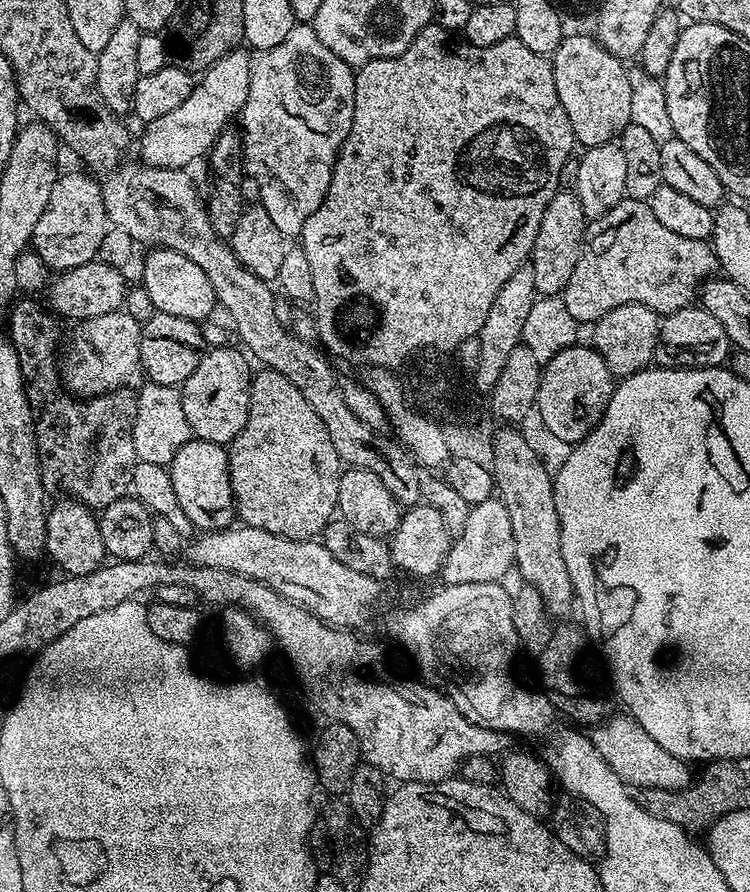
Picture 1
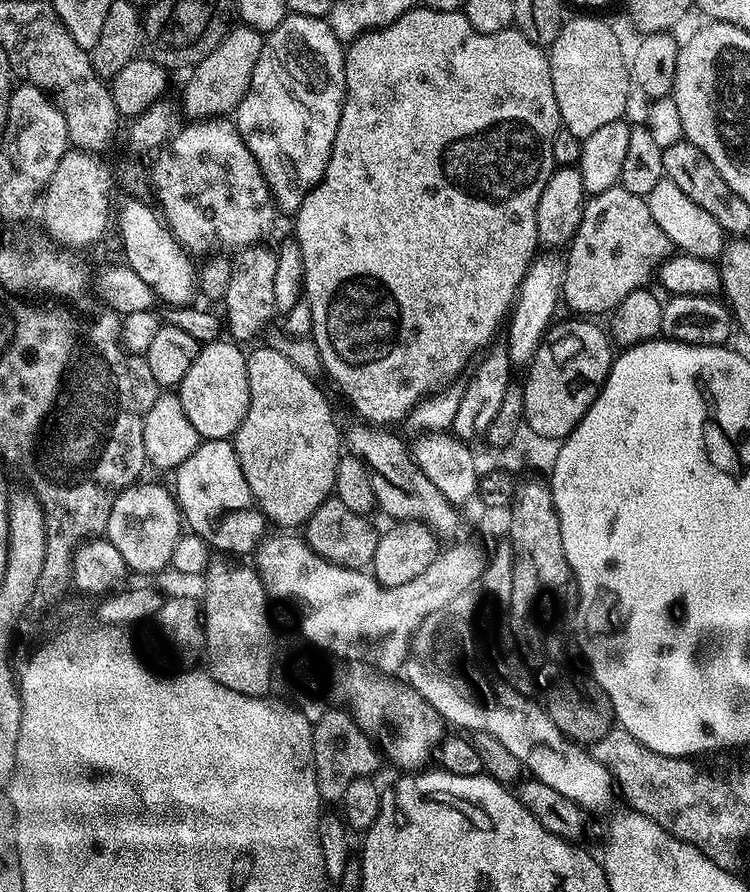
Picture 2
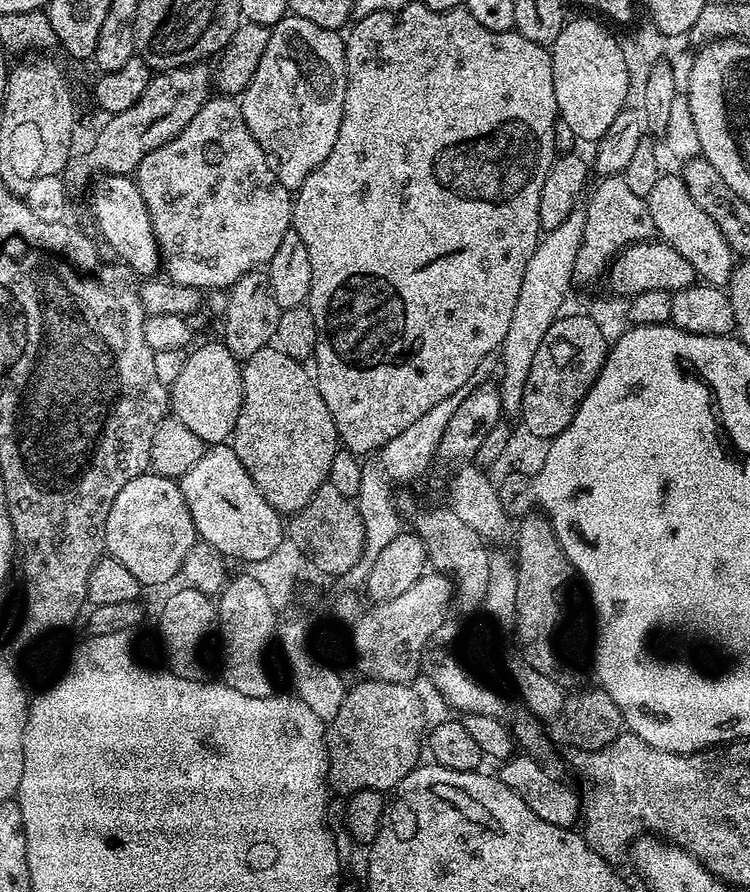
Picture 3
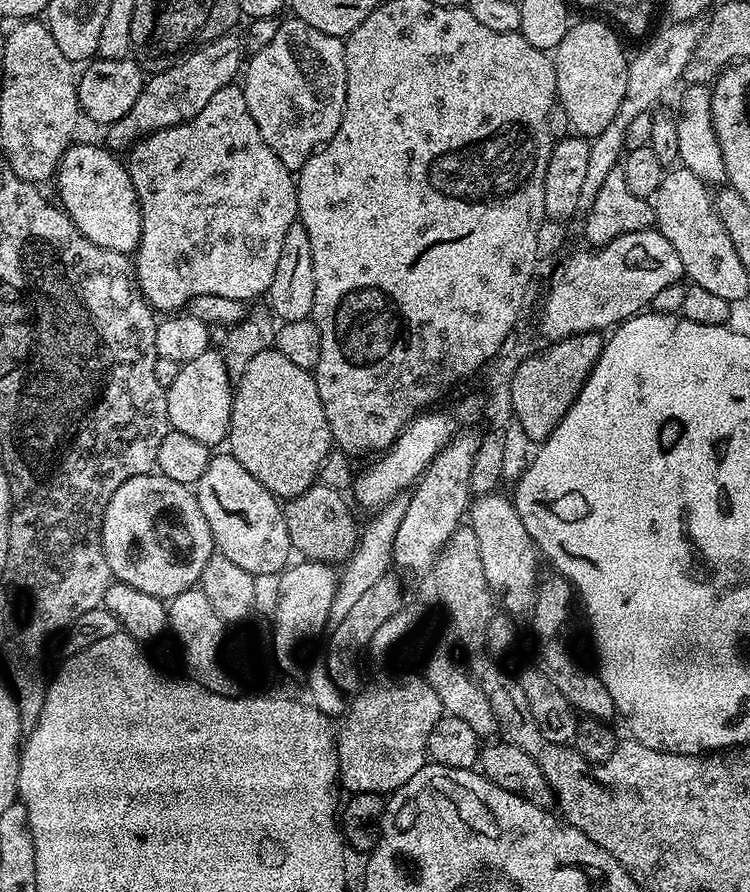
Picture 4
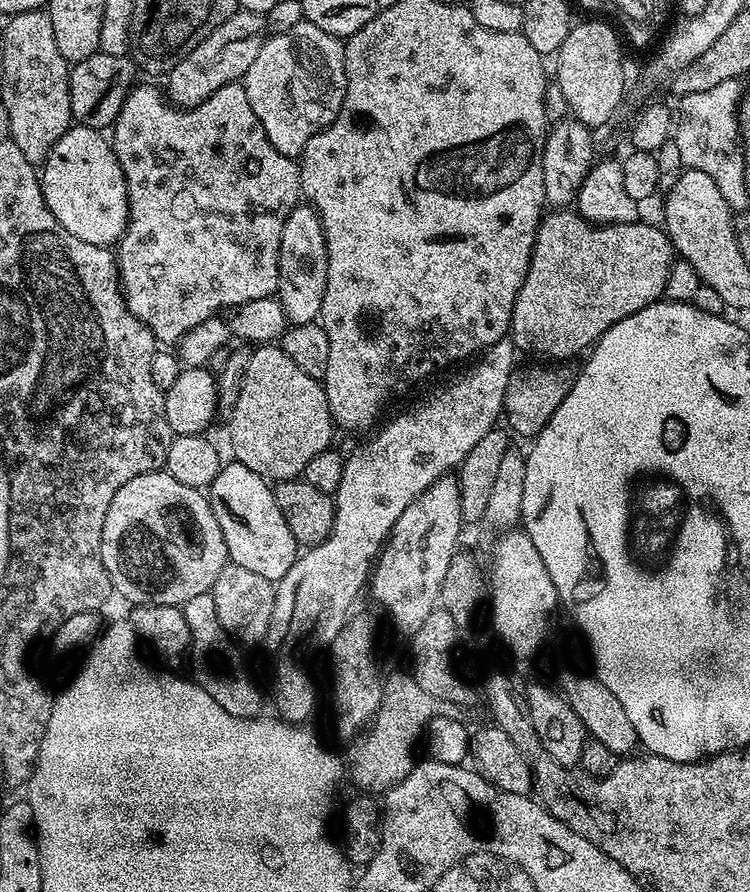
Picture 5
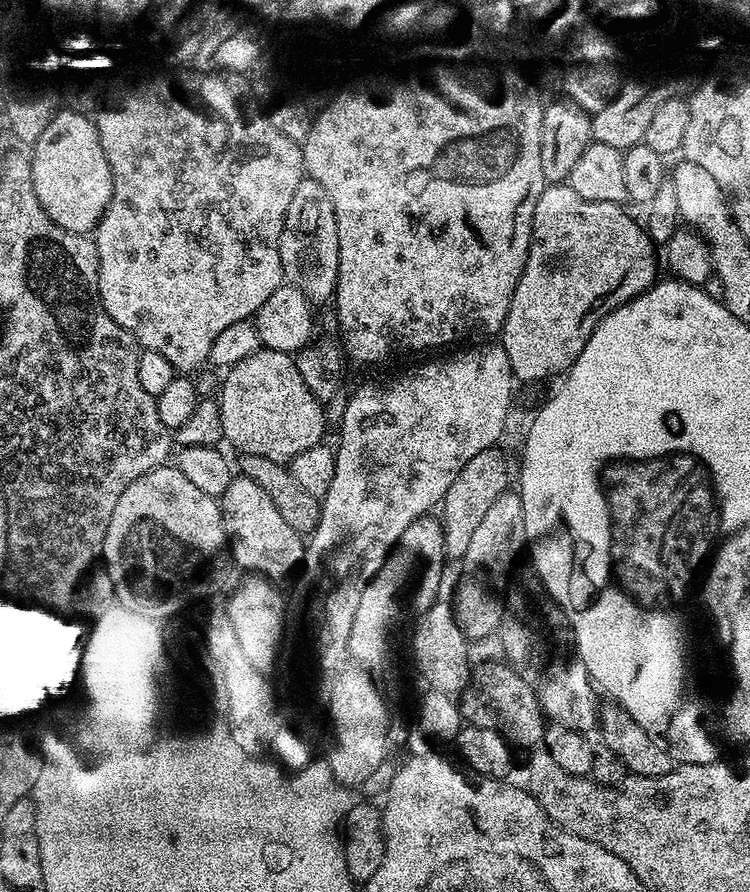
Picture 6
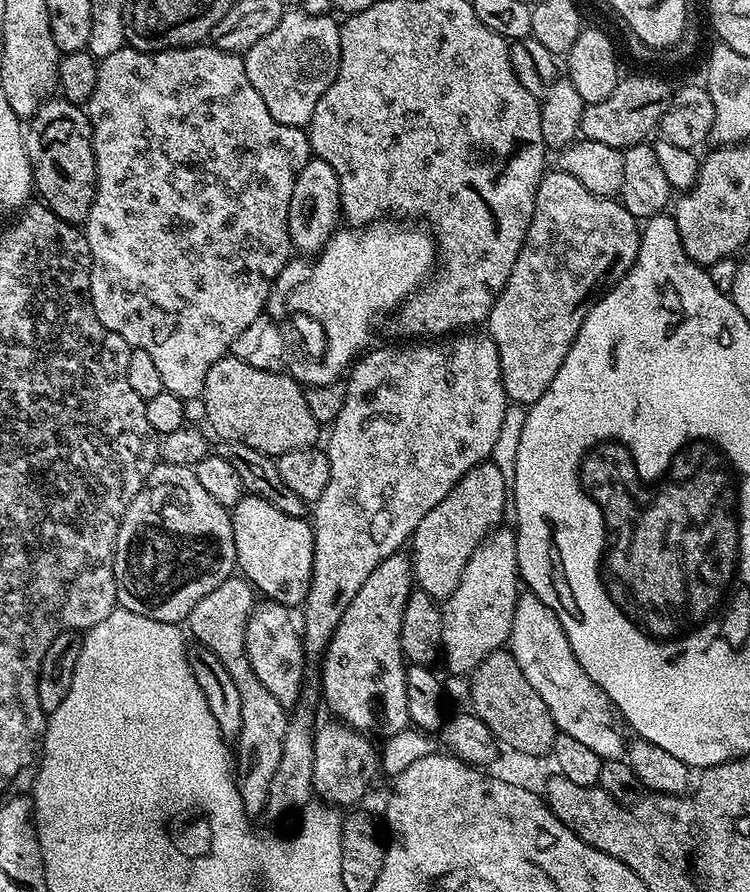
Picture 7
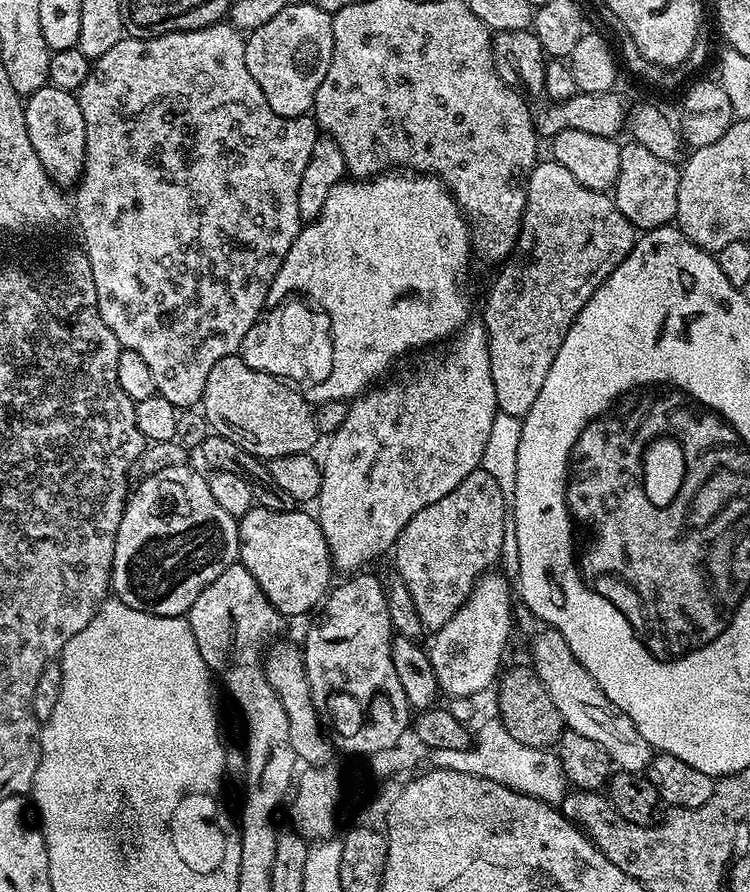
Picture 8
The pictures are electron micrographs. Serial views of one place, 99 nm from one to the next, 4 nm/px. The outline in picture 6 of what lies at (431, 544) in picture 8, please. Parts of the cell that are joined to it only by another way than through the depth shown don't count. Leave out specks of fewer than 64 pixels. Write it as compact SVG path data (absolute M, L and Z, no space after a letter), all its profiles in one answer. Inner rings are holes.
M494 447L482 450L482 454L474 454L474 458L470 458L470 462L466 462L462 470L458 470L458 478L450 482L450 490L446 490L442 501L445 557L464 557L474 530L481 525L482 518L497 501L498 496L509 489L508 460L500 451L499 447Z

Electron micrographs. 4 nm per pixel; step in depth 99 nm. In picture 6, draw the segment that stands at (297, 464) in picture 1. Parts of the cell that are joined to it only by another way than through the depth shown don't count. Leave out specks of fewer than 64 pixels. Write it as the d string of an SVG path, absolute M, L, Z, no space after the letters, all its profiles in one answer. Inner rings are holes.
M269 348L259 351L249 351L227 369L228 377L218 395L224 440L232 443L237 453L254 454L287 465L302 450L310 450L310 446L325 439L326 408L306 386L289 353Z

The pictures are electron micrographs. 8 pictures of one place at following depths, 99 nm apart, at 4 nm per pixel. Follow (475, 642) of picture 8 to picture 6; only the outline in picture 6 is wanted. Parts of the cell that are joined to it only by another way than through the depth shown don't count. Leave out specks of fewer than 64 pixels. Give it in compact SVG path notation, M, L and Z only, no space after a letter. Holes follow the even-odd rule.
M514 490L504 491L490 506L481 525L474 530L469 549L460 560L462 568L452 605L456 620L467 639L484 638L500 628L506 611L506 586L510 568L520 552L525 551L527 539L519 493Z

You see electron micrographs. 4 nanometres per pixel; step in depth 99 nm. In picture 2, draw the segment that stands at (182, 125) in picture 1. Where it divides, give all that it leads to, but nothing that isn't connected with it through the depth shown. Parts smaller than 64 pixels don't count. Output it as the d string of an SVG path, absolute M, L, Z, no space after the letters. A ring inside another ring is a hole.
M233 26L228 29L224 40L202 62L191 69L188 85L184 88L184 112L193 121L224 118L235 113L250 86L258 54L262 54L265 37L247 26ZM240 27L240 28L239 28Z

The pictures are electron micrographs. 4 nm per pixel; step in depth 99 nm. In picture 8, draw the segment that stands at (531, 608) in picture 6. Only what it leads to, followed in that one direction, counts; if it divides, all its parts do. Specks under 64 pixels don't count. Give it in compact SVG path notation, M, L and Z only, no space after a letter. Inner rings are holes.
M543 629L532 644L533 672L545 686L551 696L551 701L562 715L565 727L572 732L585 735L602 746L613 762L621 771L645 771L652 757L651 745L642 738L638 728L634 726L626 713L616 706L598 686L598 682L582 666L566 640L556 629Z

